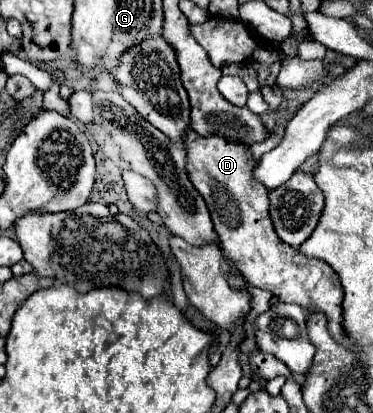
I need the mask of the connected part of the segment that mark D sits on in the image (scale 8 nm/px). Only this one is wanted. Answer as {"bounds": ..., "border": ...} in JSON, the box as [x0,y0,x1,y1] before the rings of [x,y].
{"bounds":[184,132,354,348],"border":[[[194,132],[186,134],[184,144],[188,150],[188,176],[206,200],[224,258],[250,286],[268,290],[278,296],[280,302],[298,304],[308,312],[322,312],[328,318],[332,338],[348,348],[354,348],[354,342],[342,324],[344,290],[338,274],[324,260],[308,258],[300,250],[280,242],[268,214],[268,190],[252,178],[256,162],[250,160],[250,150],[220,136],[204,138]]]}

